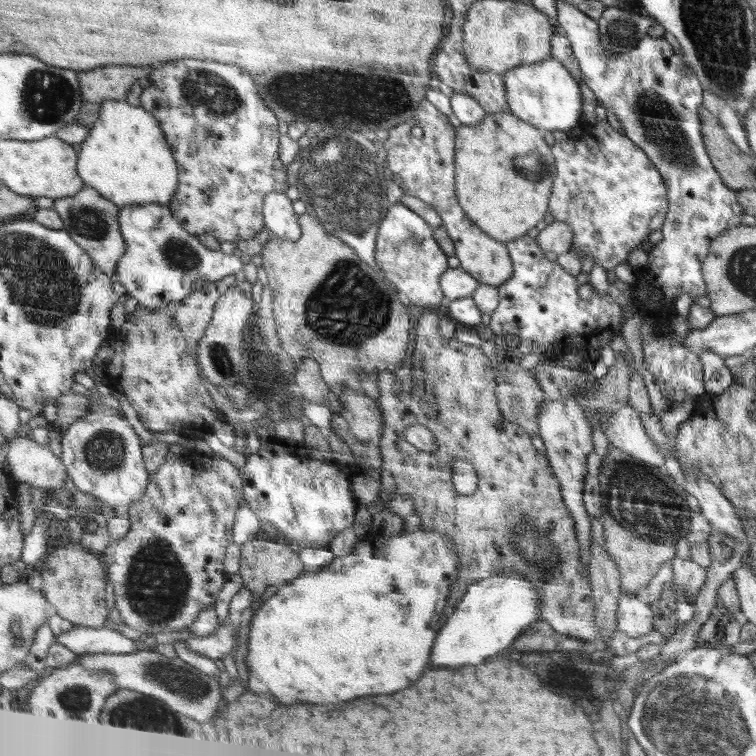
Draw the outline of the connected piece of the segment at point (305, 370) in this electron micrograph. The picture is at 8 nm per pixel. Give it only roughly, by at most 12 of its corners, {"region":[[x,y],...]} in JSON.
{"region":[[305,359],[292,371],[302,398],[343,410],[338,393],[323,382],[318,364]]}

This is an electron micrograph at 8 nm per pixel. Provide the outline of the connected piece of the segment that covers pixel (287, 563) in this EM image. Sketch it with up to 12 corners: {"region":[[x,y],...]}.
{"region":[[245,543],[238,573],[255,600],[304,572],[280,544]]}

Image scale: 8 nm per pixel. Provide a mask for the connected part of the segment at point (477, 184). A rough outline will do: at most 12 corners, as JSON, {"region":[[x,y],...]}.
{"region":[[485,113],[456,137],[456,198],[523,237],[555,177],[538,128]]}

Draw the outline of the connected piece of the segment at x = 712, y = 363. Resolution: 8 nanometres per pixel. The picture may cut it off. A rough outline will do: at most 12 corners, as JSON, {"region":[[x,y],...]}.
{"region":[[700,351],[706,393],[725,392],[734,382],[725,360]]}

